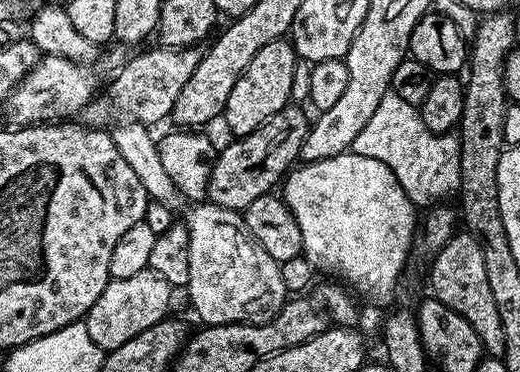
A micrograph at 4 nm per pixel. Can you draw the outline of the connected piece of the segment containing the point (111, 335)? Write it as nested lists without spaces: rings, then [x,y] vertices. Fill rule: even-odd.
[[[148,268],[135,272],[135,276],[127,276],[127,280],[110,280],[107,288],[103,288],[103,296],[91,304],[83,319],[87,332],[91,332],[91,340],[106,352],[119,348],[119,344],[127,344],[131,336],[139,336],[139,332],[151,328],[170,313],[169,294],[171,287],[167,280]]]

